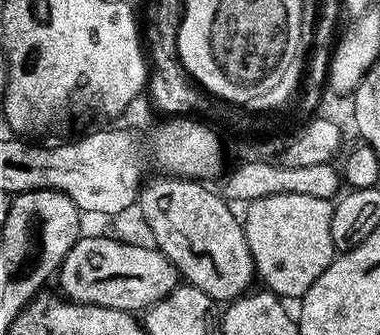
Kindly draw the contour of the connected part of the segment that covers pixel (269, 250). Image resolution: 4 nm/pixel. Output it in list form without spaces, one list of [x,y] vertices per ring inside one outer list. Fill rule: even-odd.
[[[277,194],[251,202],[245,210],[246,240],[260,282],[262,278],[261,285],[283,300],[301,299],[308,288],[320,280],[324,268],[335,260],[332,244],[334,202],[316,196]]]

